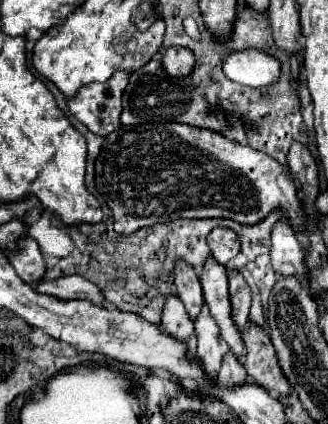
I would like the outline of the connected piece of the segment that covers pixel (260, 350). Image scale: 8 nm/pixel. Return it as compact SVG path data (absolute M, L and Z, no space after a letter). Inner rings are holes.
M249 321L249 329L243 333L243 341L247 347L247 357L243 363L247 375L251 375L257 385L265 387L271 393L289 395L291 387L277 363L277 355L271 345L269 333L257 327L257 323Z

